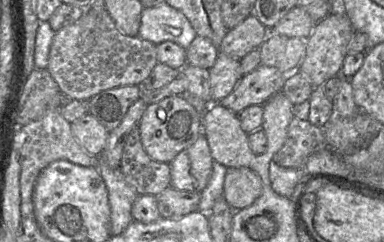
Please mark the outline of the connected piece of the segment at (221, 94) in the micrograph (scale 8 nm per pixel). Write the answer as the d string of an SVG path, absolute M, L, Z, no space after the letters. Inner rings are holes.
M219 53L214 65L209 69L211 103L219 103L228 96L242 78L241 59L234 59Z

